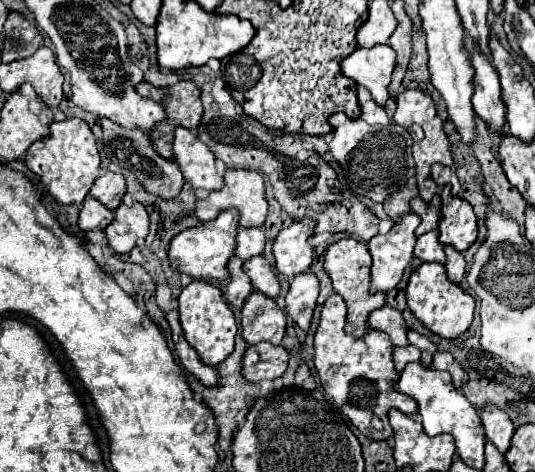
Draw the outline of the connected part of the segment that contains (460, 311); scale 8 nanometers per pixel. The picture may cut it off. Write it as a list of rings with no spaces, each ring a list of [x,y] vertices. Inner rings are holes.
[[[446,246],[446,270],[442,264],[422,264],[420,268],[416,268],[410,276],[408,288],[406,288],[406,300],[408,300],[408,308],[412,310],[412,314],[434,334],[442,336],[442,338],[456,338],[460,334],[464,334],[468,330],[468,326],[472,324],[472,314],[474,314],[474,298],[470,294],[466,294],[458,284],[464,280],[466,276],[466,260],[464,256],[454,250],[454,246]]]

